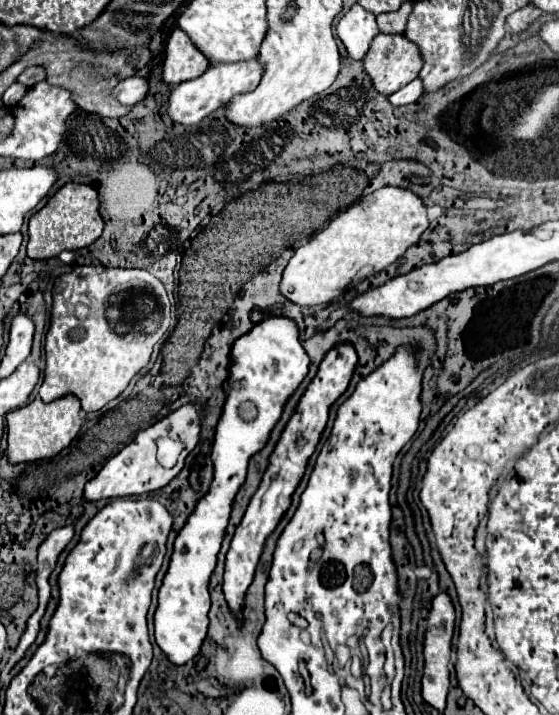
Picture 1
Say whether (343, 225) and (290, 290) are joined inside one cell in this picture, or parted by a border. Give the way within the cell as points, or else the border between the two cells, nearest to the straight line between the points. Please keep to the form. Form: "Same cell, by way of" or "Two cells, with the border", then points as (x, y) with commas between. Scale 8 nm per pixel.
Same cell, by way of (300, 270), (288, 286)

